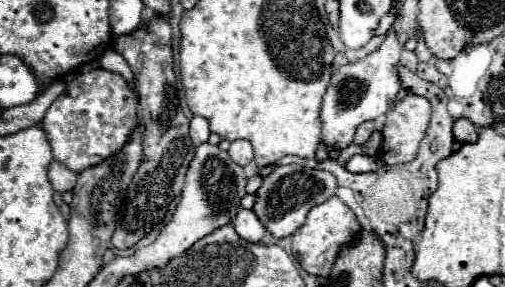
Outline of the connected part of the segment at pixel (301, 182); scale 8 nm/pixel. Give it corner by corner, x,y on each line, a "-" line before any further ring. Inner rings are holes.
281,165
263,177
263,185
257,191
257,203
253,211
263,223
263,227
275,239
287,237
287,235
293,235
305,223
307,213
315,205
333,197
335,189
337,189
337,179
327,171
299,167
299,165

